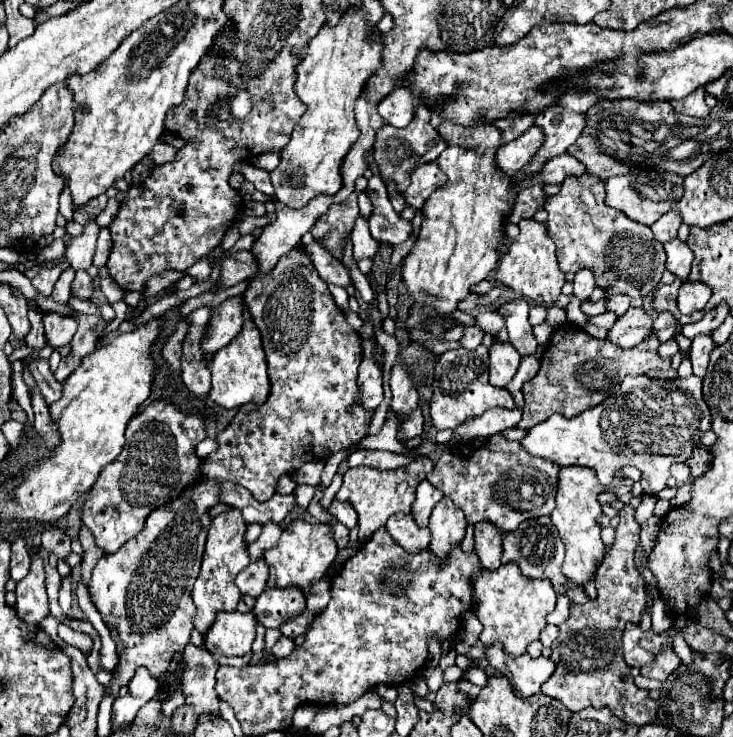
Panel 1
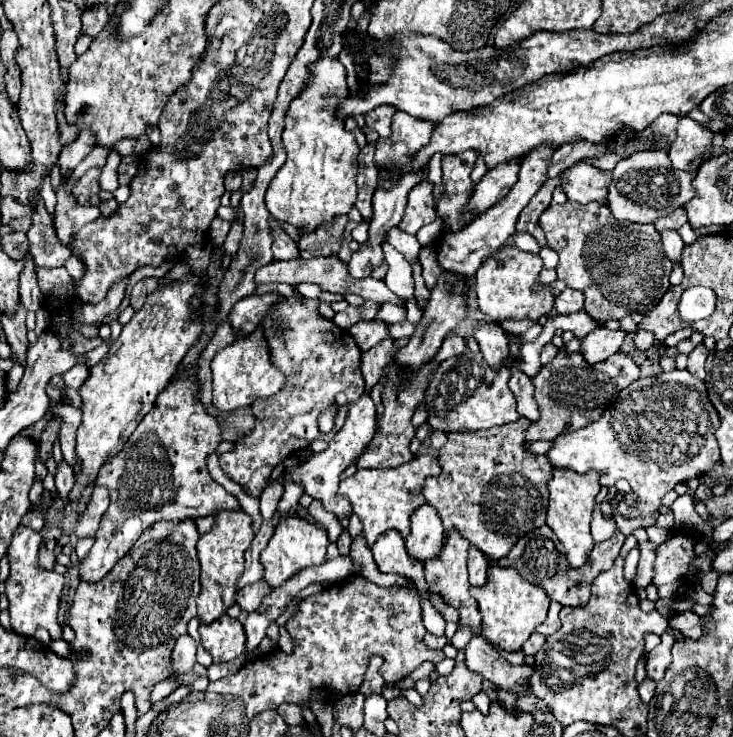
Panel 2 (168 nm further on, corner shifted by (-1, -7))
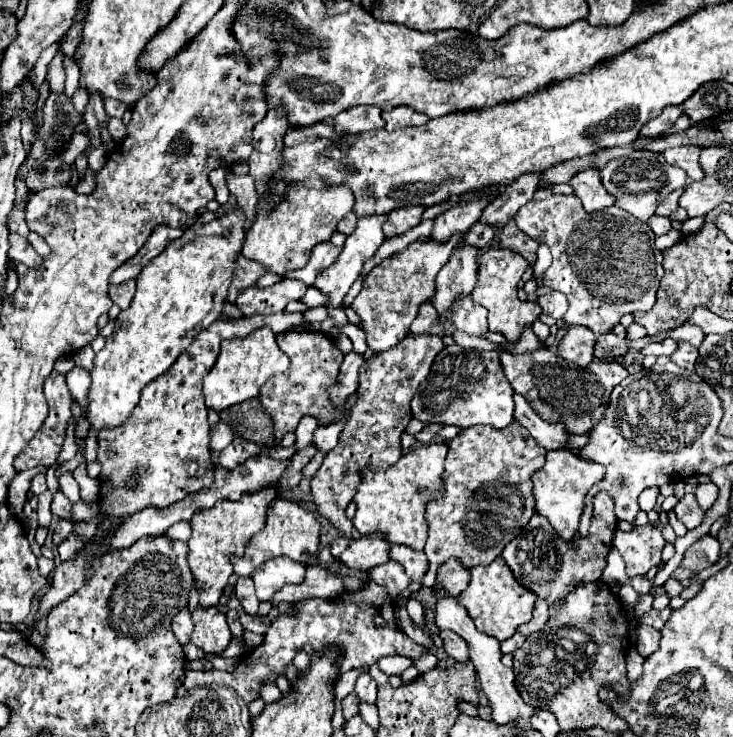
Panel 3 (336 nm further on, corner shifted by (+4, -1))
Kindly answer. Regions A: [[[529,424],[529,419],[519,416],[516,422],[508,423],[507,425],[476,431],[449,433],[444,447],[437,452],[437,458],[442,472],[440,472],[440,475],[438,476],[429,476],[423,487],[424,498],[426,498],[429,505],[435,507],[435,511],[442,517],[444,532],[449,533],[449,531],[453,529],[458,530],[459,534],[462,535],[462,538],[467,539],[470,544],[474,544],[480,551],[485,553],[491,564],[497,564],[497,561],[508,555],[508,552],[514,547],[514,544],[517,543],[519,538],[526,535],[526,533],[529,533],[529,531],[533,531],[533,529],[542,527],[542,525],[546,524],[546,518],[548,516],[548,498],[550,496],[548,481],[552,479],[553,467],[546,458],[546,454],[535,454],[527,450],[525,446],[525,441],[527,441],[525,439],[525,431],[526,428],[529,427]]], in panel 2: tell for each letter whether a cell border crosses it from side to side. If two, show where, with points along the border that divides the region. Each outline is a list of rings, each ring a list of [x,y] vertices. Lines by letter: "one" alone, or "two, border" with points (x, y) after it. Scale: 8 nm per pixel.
A: one

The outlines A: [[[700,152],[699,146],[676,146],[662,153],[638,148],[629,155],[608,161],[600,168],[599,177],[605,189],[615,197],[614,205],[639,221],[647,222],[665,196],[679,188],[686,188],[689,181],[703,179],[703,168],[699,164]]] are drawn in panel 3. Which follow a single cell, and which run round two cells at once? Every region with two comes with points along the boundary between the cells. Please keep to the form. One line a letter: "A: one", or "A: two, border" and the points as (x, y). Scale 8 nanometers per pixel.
A: two, border (662, 153), (664, 160), (668, 164), (680, 168), (689, 180)

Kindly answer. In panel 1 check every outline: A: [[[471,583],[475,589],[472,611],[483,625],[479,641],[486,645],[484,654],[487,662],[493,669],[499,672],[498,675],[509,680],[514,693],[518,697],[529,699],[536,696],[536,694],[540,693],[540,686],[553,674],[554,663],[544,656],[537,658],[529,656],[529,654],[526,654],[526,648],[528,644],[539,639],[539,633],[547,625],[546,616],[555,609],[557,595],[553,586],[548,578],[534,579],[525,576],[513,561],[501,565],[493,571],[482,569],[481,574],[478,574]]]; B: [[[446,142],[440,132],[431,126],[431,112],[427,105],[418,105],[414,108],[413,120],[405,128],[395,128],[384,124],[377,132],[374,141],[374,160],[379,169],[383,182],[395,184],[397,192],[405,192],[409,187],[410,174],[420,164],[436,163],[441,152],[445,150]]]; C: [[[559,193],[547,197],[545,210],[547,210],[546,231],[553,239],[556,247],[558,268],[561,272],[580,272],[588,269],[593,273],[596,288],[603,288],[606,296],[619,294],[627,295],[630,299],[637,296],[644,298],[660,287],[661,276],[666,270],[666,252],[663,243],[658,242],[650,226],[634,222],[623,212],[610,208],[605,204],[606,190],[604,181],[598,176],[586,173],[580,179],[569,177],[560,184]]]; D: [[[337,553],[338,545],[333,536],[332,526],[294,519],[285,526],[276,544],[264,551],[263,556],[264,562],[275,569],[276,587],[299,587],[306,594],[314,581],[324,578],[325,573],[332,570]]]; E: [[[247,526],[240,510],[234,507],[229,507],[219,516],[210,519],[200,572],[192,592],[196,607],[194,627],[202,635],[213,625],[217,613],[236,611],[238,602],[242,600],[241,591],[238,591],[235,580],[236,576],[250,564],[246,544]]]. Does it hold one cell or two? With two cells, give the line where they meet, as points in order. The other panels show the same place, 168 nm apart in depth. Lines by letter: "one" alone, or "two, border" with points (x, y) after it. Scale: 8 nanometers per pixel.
A: two, border (486, 645), (497, 641), (511, 655), (516, 656), (523, 652), (525, 653)
B: one
C: one
D: one
E: one

